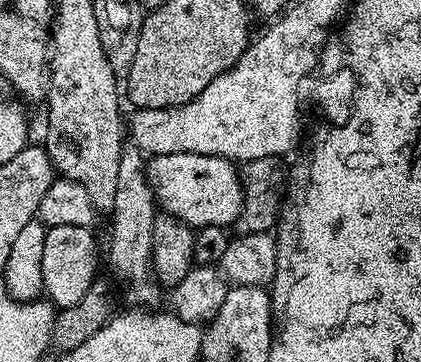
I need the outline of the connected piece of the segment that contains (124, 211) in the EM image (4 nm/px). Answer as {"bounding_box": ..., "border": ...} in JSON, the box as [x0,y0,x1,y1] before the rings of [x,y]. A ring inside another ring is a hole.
{"bounding_box":[105,146,165,310],"border":[[[134,146],[124,147],[121,166],[117,166],[117,194],[109,213],[111,219],[111,245],[105,248],[105,260],[111,263],[110,275],[119,279],[124,305],[135,310],[155,310],[165,292],[151,270],[153,226],[157,215],[155,195],[147,181],[144,153]]]}

